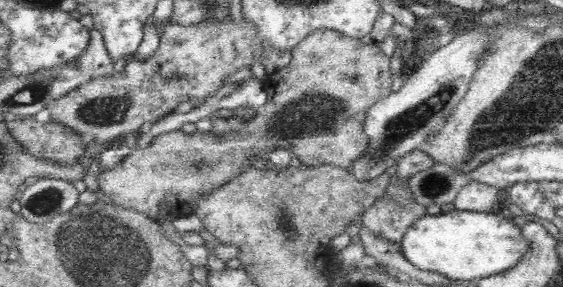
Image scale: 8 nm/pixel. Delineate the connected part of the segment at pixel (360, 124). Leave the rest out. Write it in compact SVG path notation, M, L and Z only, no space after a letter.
M317 29L316 31L311 32L311 34L308 34L295 48L292 48L290 51L291 63L284 68L278 69L277 71L266 75L266 77L263 79L263 87L267 92L267 102L264 105L264 110L260 113L254 114L252 118L248 118L246 121L243 120L244 128L242 130L230 129L221 135L217 135L211 130L207 130L207 132L197 130L191 134L187 134L186 132L183 132L182 129L162 133L156 136L148 147L141 150L133 148L131 154L125 156L125 158L123 158L119 164L115 164L115 166L111 167L110 169L102 170L98 176L98 184L104 192L104 199L108 202L113 202L115 205L122 206L127 210L141 212L155 221L159 219L161 207L167 205L167 207L169 207L169 214L167 214L167 218L173 221L179 217L195 213L196 208L198 207L198 200L201 197L206 197L215 189L218 189L220 186L228 183L231 179L237 178L245 171L248 171L251 166L254 166L250 164L249 158L253 158L257 161L265 161L265 154L269 154L276 148L287 149L287 151L291 153L291 156L298 158L304 167L335 165L350 171L354 165L354 162L358 161L370 147L370 138L365 132L365 121L367 120L367 113L369 112L369 109L372 106L375 106L375 103L381 102L381 100L387 98L387 95L392 93L390 58L381 52L377 44L371 44L368 40L365 41L362 39L345 37L345 35L329 29Z

